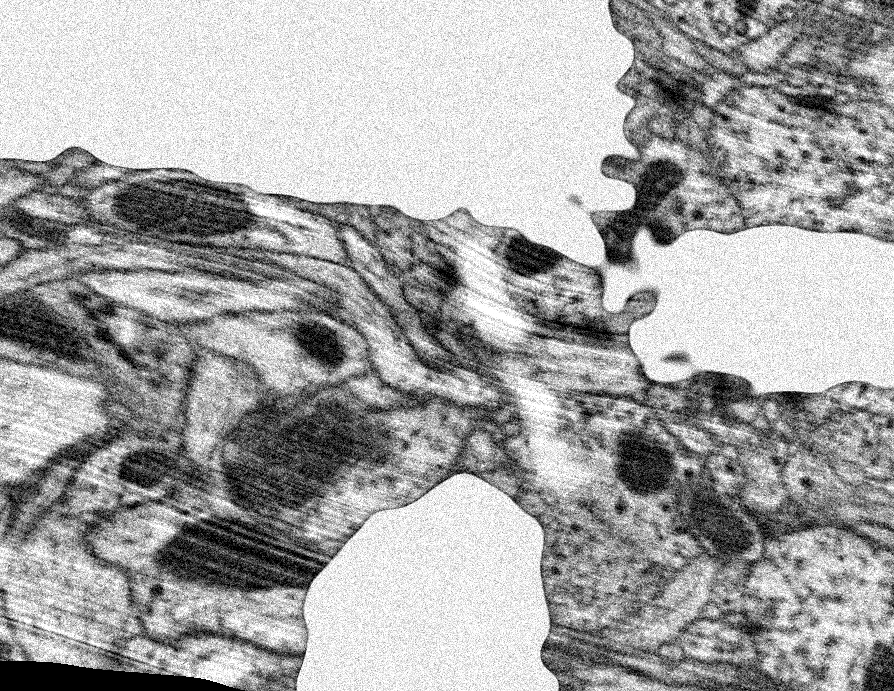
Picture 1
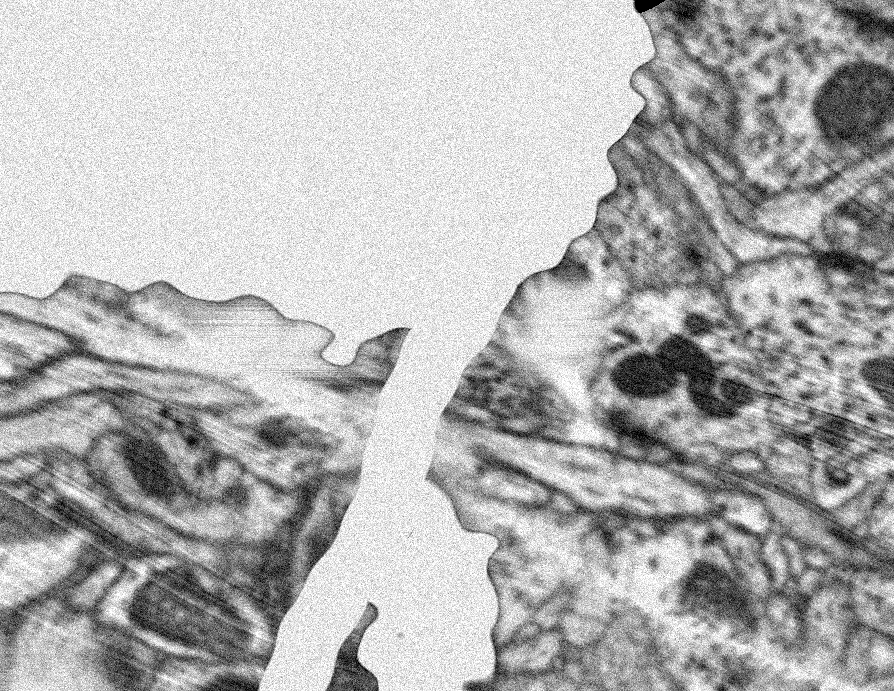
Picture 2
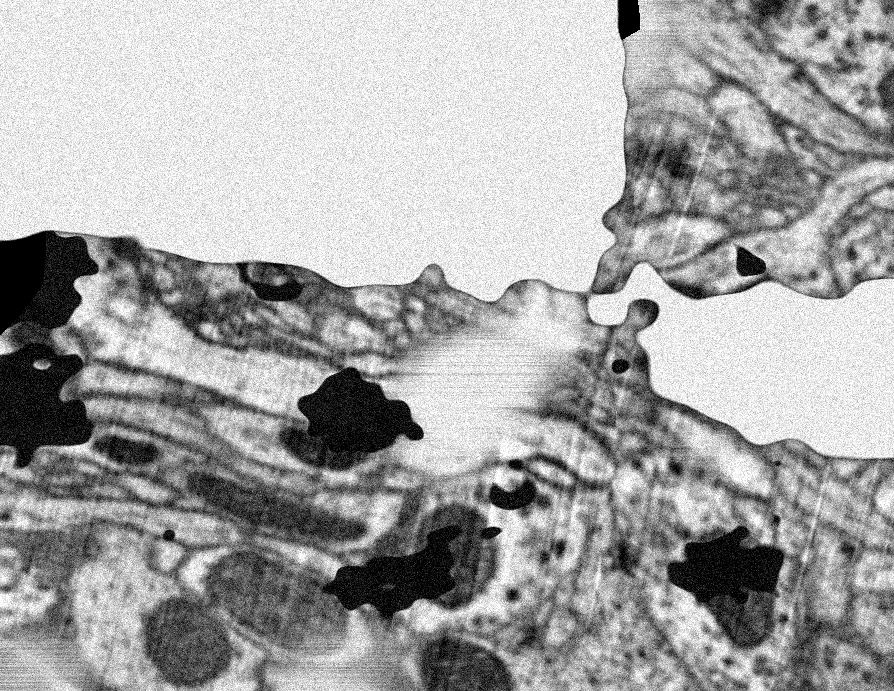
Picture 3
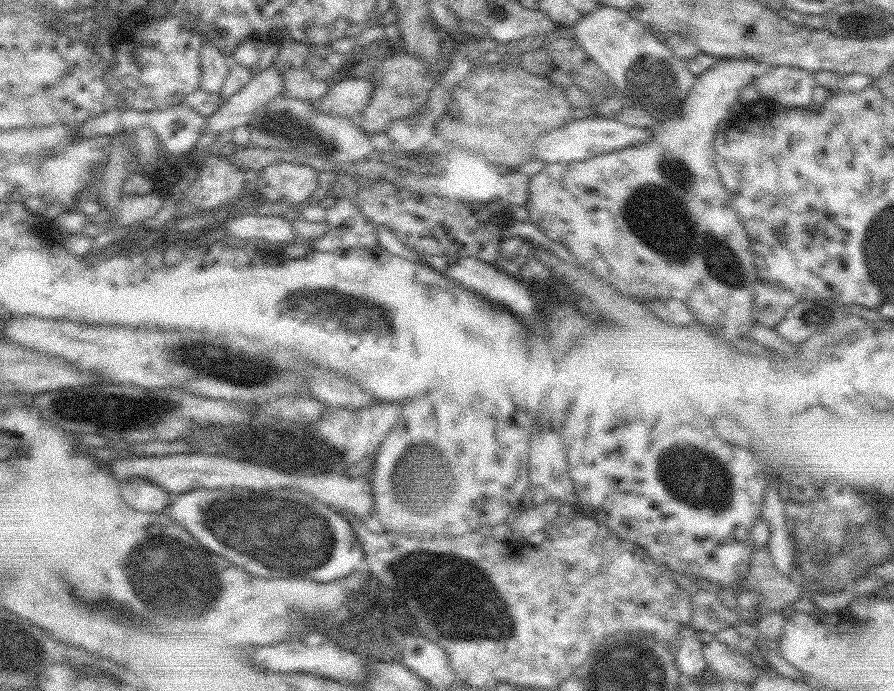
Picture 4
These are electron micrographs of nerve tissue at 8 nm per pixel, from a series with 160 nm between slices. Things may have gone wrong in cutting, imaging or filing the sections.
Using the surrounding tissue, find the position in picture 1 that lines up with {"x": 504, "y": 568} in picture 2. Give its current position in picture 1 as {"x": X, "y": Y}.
{"x": 422, "y": 441}

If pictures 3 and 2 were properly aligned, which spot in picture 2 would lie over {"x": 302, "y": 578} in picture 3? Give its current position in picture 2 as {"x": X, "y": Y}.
{"x": 229, "y": 587}

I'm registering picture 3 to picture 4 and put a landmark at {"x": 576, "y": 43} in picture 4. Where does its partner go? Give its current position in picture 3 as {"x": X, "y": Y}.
{"x": 712, "y": 127}

